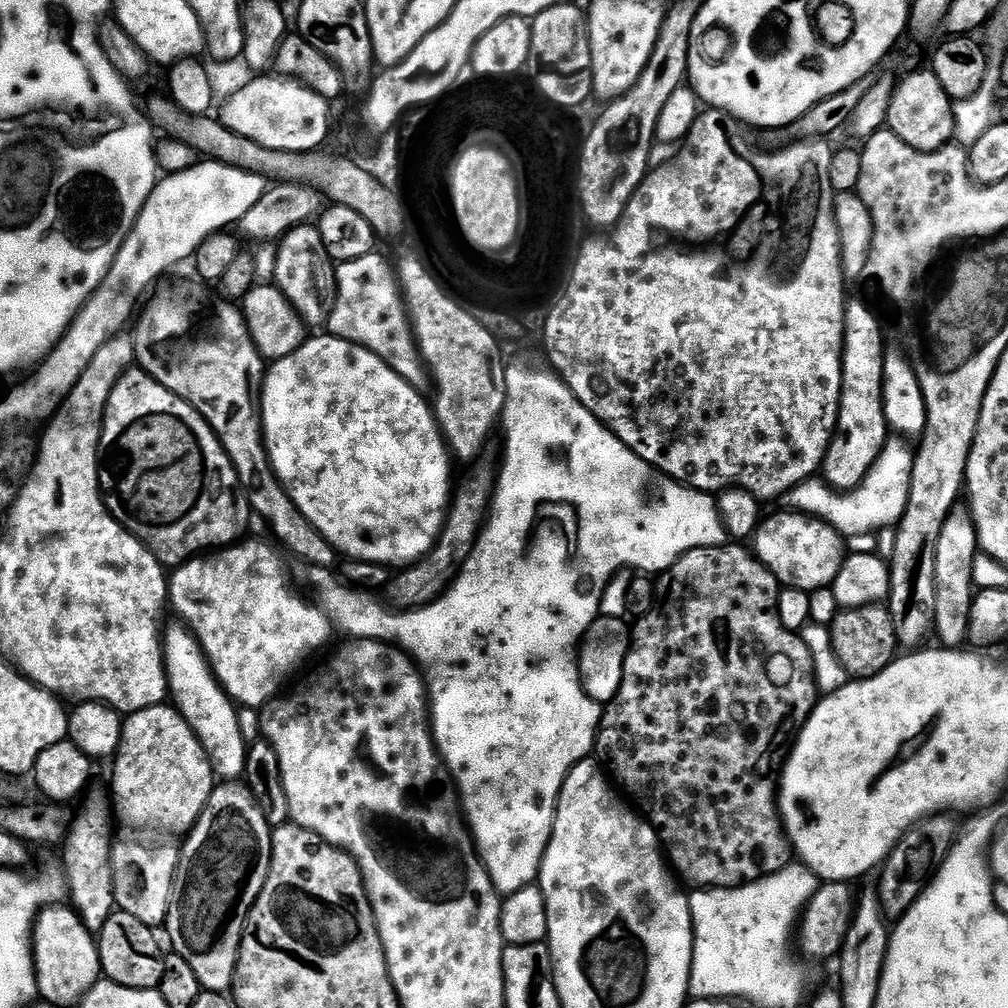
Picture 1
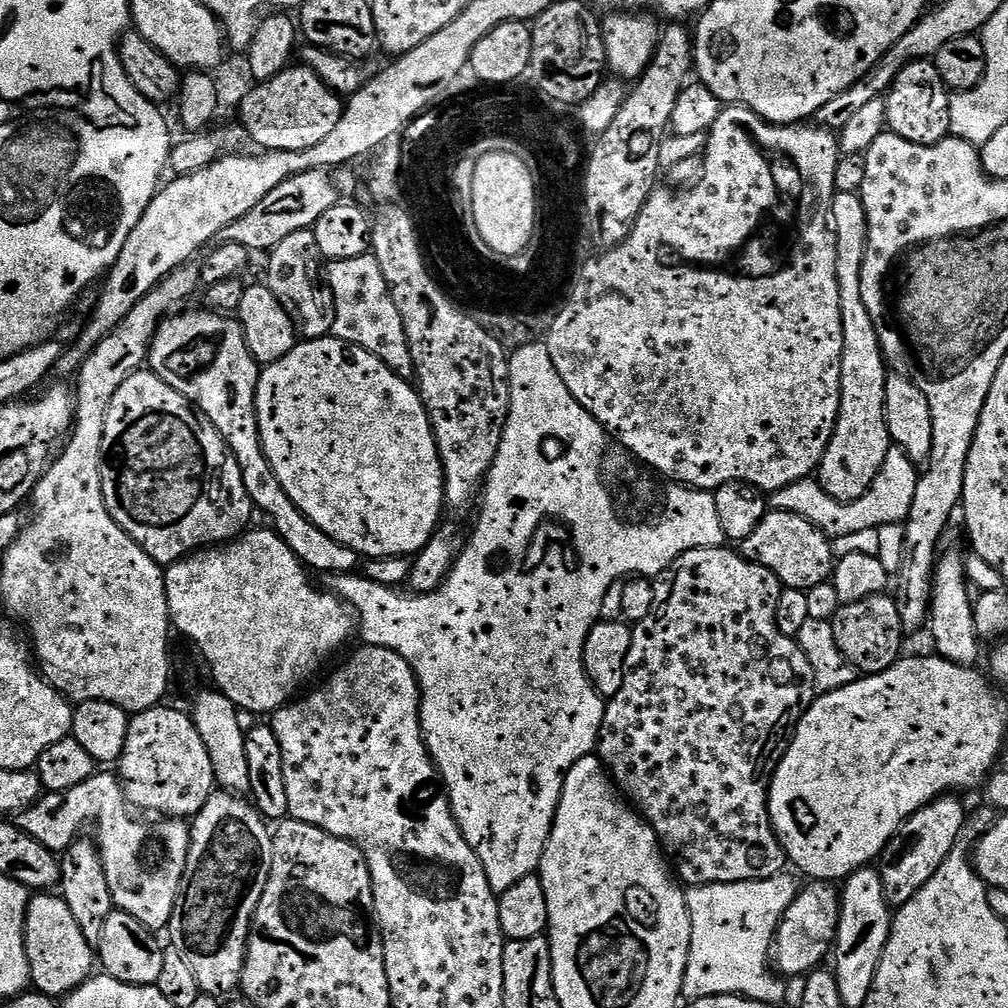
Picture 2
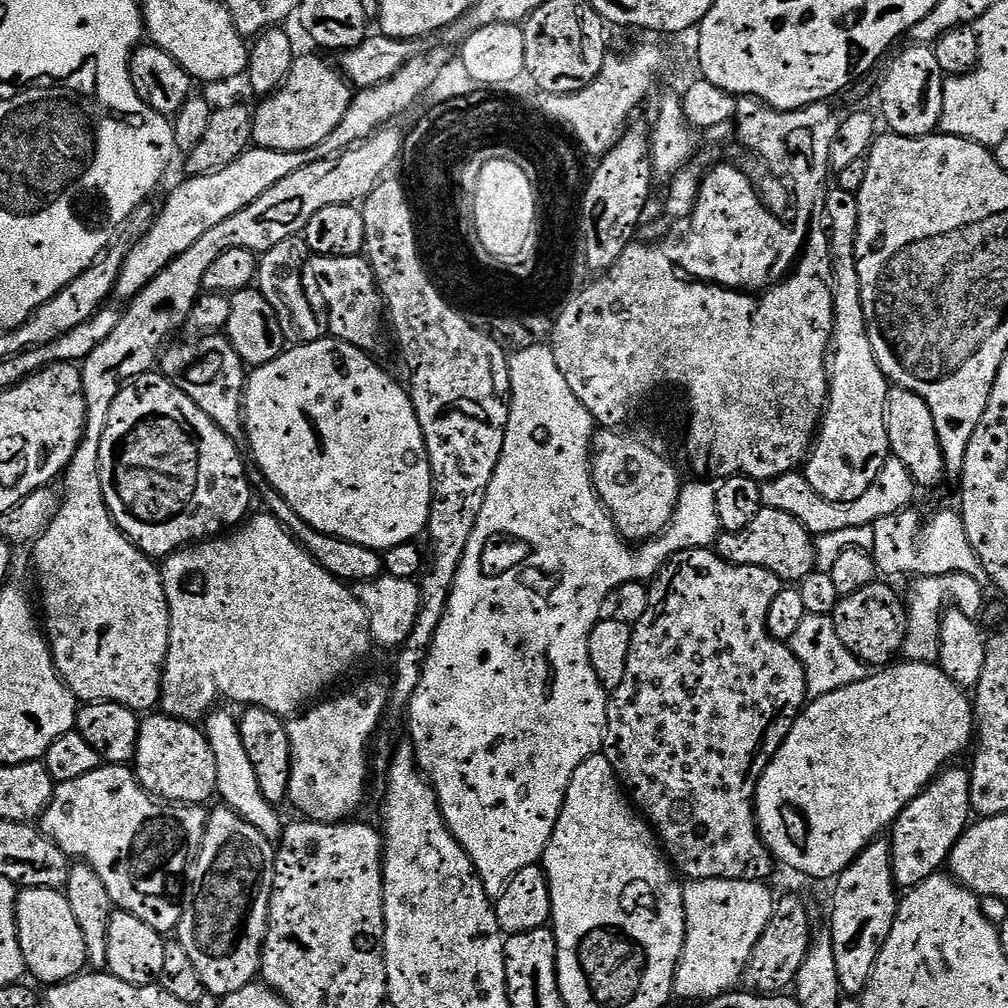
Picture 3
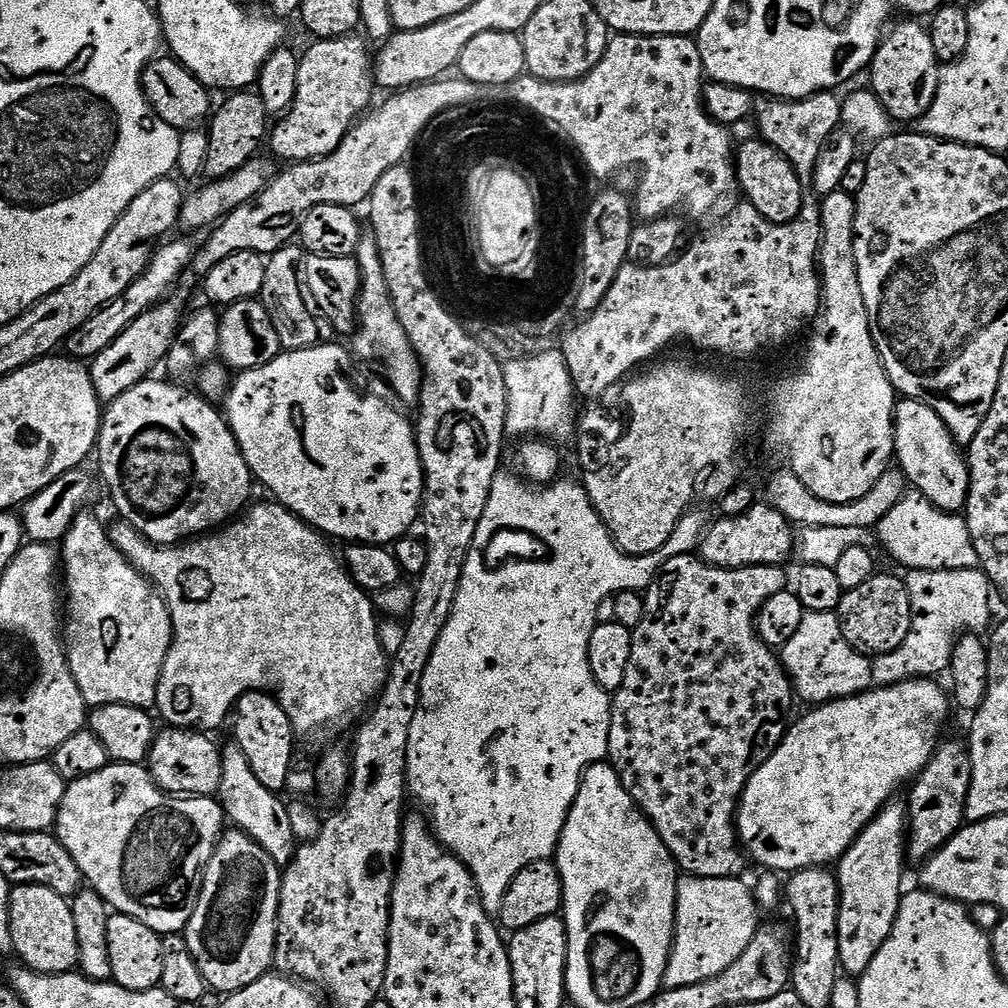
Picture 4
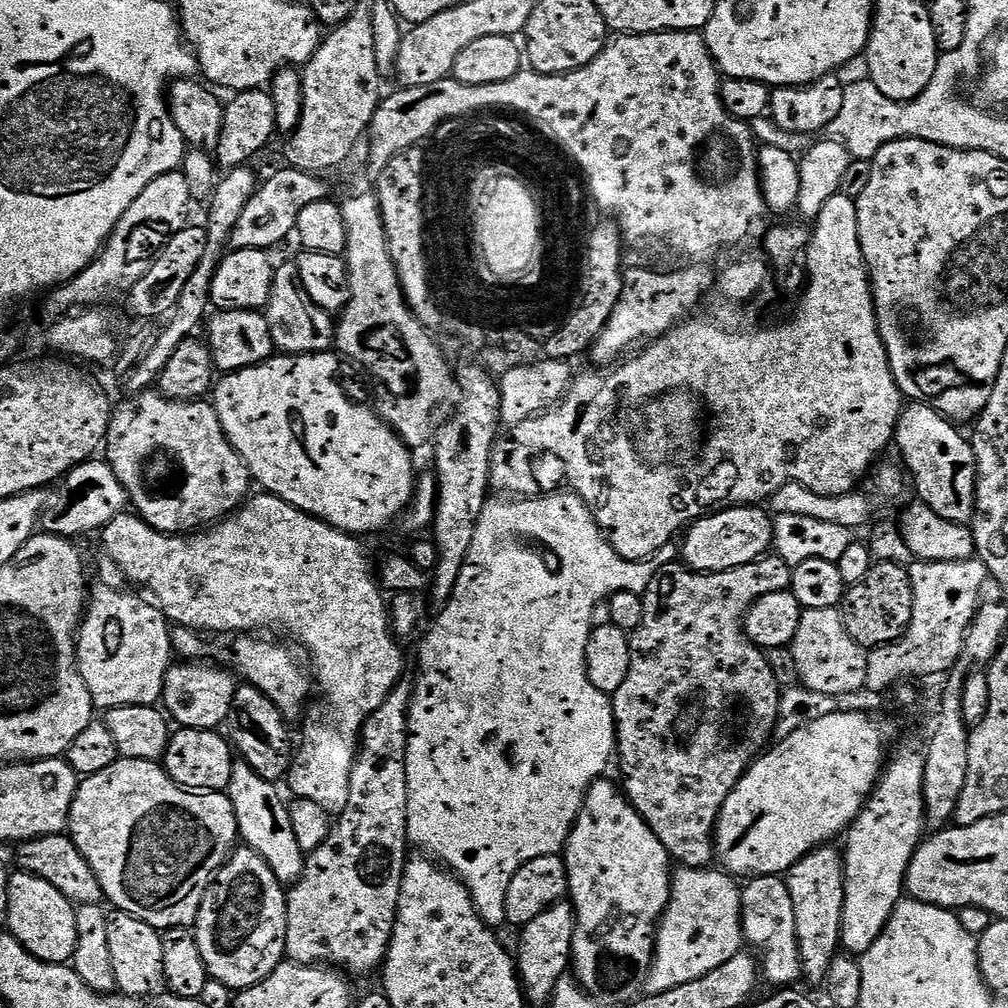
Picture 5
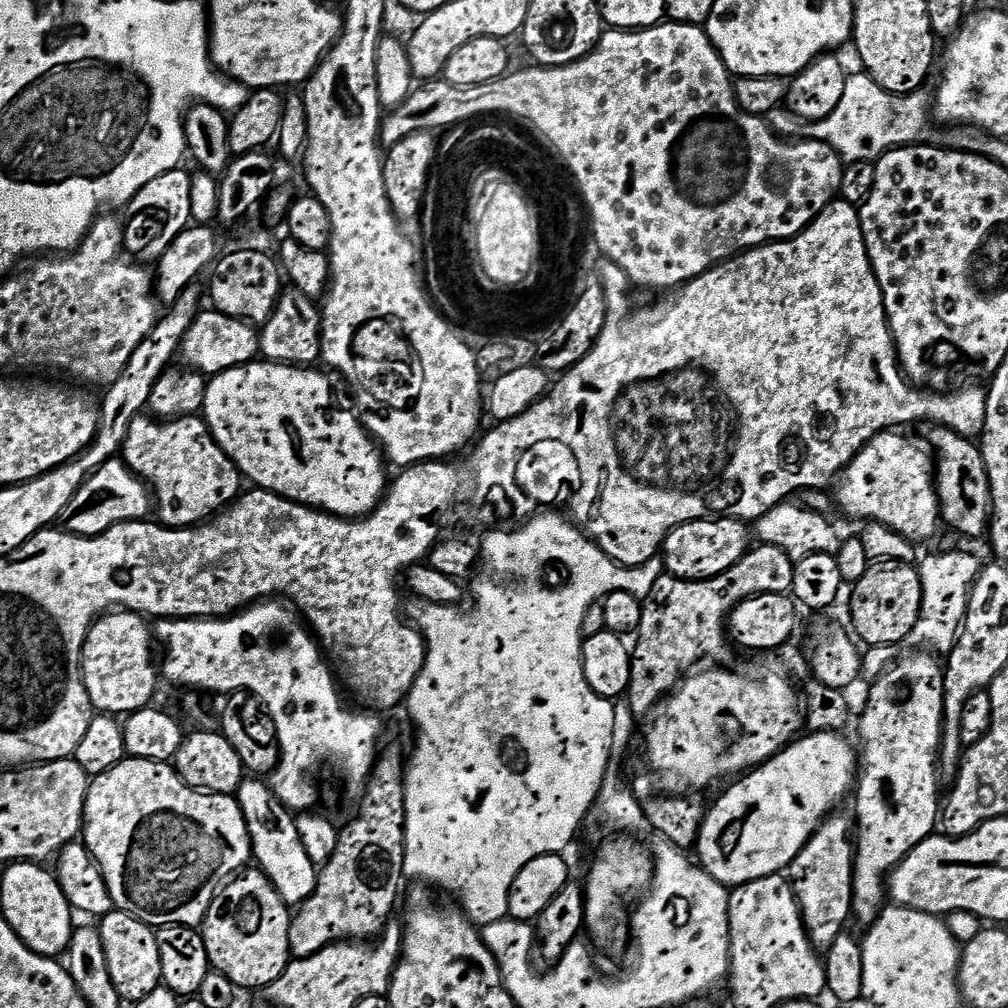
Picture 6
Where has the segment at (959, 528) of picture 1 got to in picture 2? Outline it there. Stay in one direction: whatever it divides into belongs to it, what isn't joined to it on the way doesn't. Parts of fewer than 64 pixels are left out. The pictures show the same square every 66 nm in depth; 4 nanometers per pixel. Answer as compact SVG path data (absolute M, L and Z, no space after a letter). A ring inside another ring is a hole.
M948 552L939 557L934 569L932 582L932 602L930 605L930 629L932 640L936 643L935 651L945 660L965 666L975 665L980 656L982 640L975 630L975 610L973 595L968 594L970 581L966 571L966 560L956 552Z

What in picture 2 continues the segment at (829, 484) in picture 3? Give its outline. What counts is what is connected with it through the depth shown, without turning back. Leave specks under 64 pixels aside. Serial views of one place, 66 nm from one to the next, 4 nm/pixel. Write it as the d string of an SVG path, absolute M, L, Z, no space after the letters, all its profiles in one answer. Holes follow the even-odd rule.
M837 192L834 201L834 231L836 233L836 258L838 261L839 271L842 273L840 277L840 309L844 315L844 361L842 362L842 374L840 375L840 417L836 419L836 429L832 435L832 441L828 443L827 450L824 451L824 457L820 460L820 467L818 469L818 483L823 488L824 493L828 496L833 496L834 499L841 502L851 502L865 495L868 492L868 487L872 484L877 473L880 472L881 466L884 464L884 459L888 456L888 449L890 447L890 437L888 435L888 422L884 415L884 399L886 398L886 382L890 375L889 369L886 367L886 357L882 351L882 336L878 331L876 332L876 324L872 321L872 316L868 313L868 308L864 305L864 300L860 297L862 293L862 285L860 282L860 266L862 263L862 253L865 243L868 238L868 219L864 213L864 207L860 201L859 195L854 192Z

